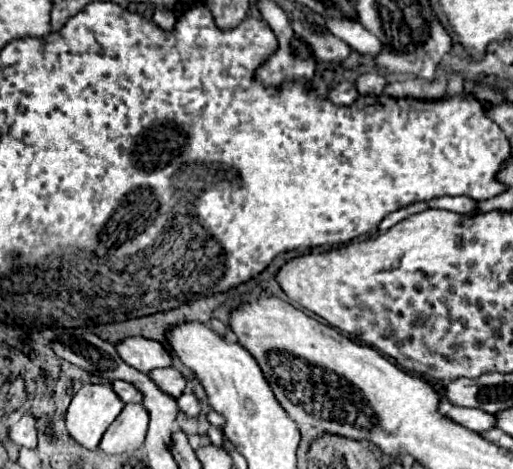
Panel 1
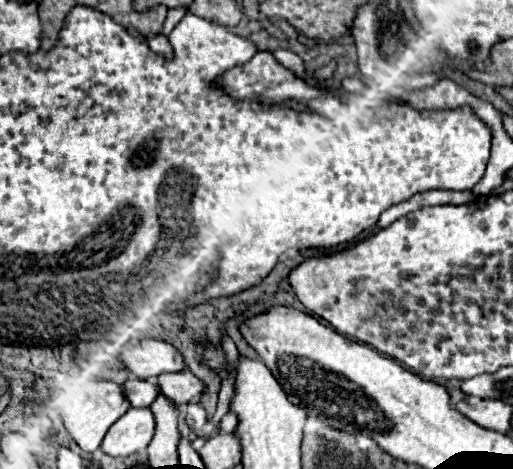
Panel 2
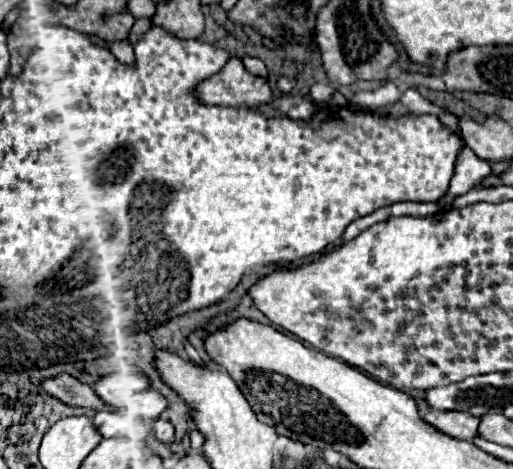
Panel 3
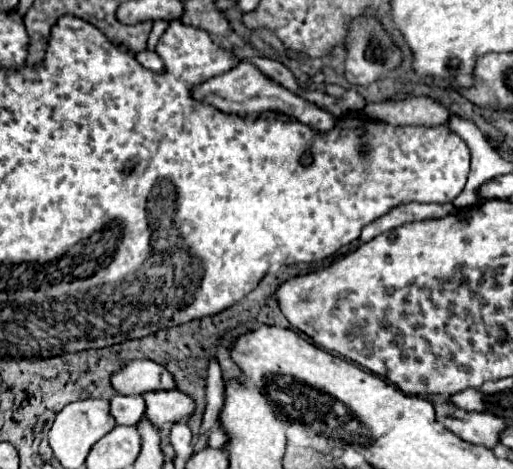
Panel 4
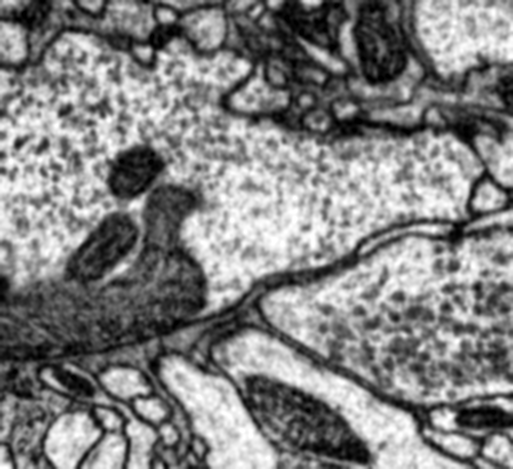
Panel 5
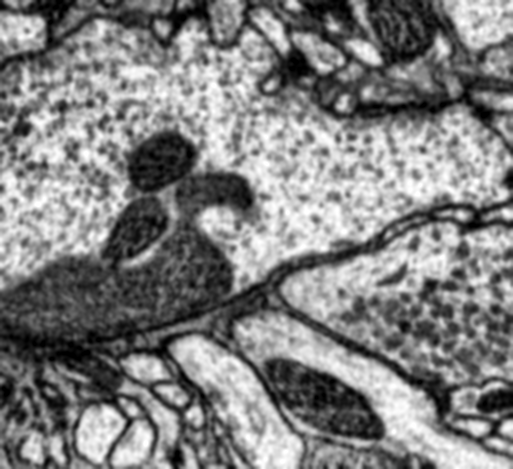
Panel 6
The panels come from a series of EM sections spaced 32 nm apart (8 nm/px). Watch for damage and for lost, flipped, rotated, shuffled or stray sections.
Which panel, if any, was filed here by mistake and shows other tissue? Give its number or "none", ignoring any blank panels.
none

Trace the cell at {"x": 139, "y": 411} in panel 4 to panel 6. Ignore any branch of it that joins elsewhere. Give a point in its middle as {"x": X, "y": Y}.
{"x": 131, "y": 408}

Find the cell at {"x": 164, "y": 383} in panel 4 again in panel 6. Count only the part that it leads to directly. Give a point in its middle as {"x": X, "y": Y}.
{"x": 146, "y": 368}

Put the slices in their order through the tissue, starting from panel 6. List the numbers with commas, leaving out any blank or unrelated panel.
6, 1, 5, 3, 2, 4

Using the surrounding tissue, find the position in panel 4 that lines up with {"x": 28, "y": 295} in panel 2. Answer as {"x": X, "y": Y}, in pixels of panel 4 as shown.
{"x": 17, "y": 305}

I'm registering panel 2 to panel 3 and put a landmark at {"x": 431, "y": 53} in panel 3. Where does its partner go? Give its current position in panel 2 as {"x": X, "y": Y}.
{"x": 471, "y": 42}

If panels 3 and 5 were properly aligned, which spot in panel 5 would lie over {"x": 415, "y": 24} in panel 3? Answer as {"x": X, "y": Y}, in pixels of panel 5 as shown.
{"x": 438, "y": 44}

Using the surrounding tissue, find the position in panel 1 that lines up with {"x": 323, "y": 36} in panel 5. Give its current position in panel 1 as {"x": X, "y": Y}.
{"x": 345, "y": 11}

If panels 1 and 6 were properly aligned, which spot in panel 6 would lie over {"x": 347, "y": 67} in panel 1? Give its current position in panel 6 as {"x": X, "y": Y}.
{"x": 346, "y": 78}

